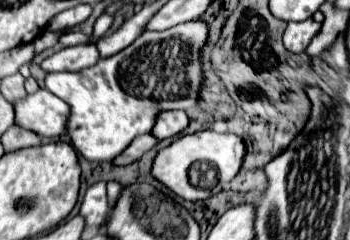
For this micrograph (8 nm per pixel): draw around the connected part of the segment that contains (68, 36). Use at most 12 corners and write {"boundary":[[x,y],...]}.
{"boundary":[[63,32],[59,36],[61,46],[75,46],[91,42],[81,32]]}

